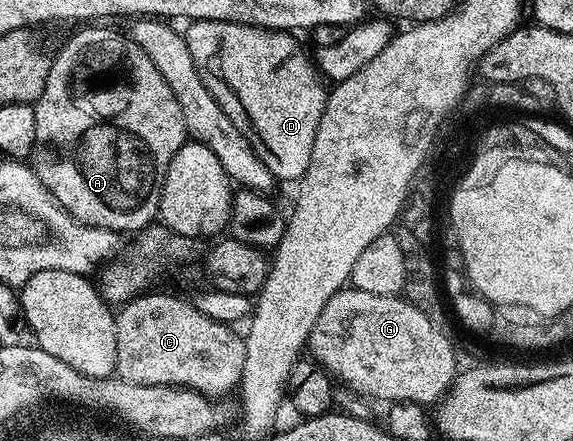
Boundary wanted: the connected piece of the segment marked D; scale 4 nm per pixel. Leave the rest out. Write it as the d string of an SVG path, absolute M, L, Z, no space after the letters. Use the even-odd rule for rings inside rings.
M195 20L184 29L183 35L195 58L195 66L215 102L235 122L235 126L253 147L253 153L263 162L270 177L300 181L311 162L311 150L315 150L315 134L319 130L319 118L325 109L327 88L314 61L299 48L292 35L278 31L269 33L249 24L235 24L231 20Z

